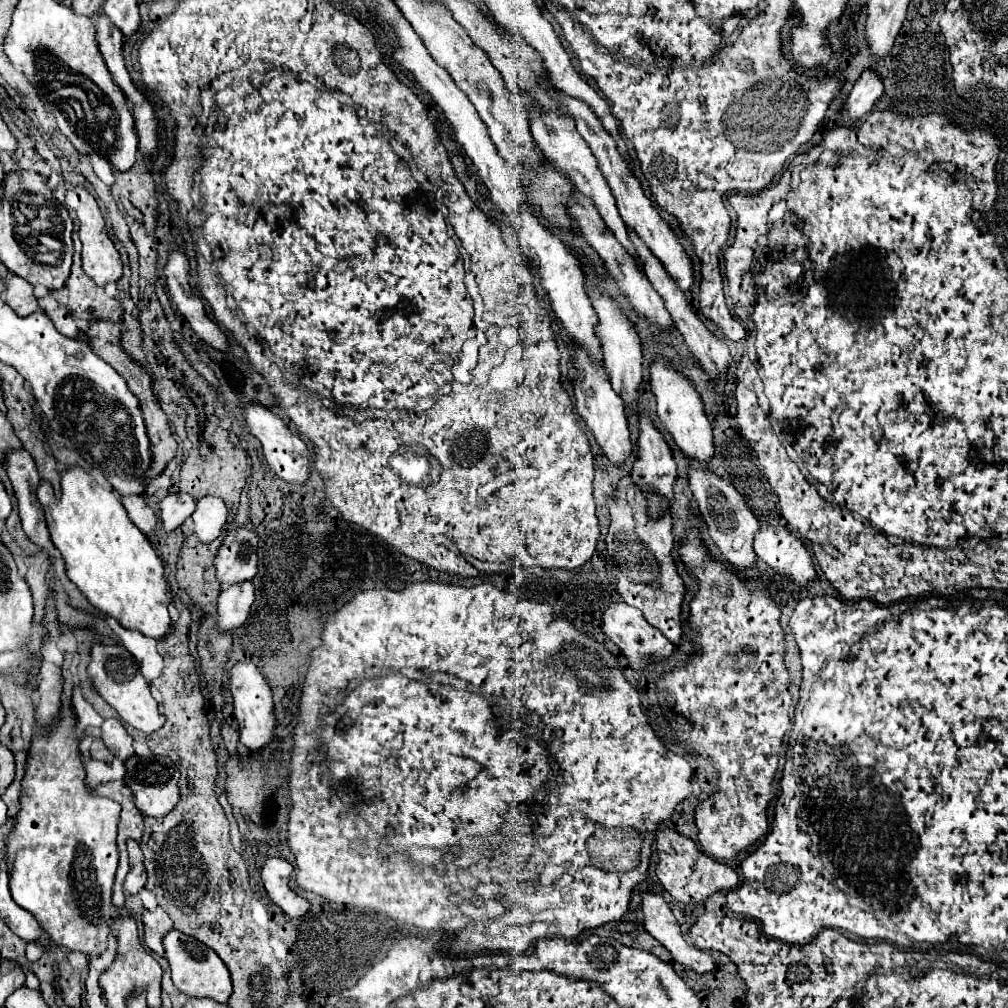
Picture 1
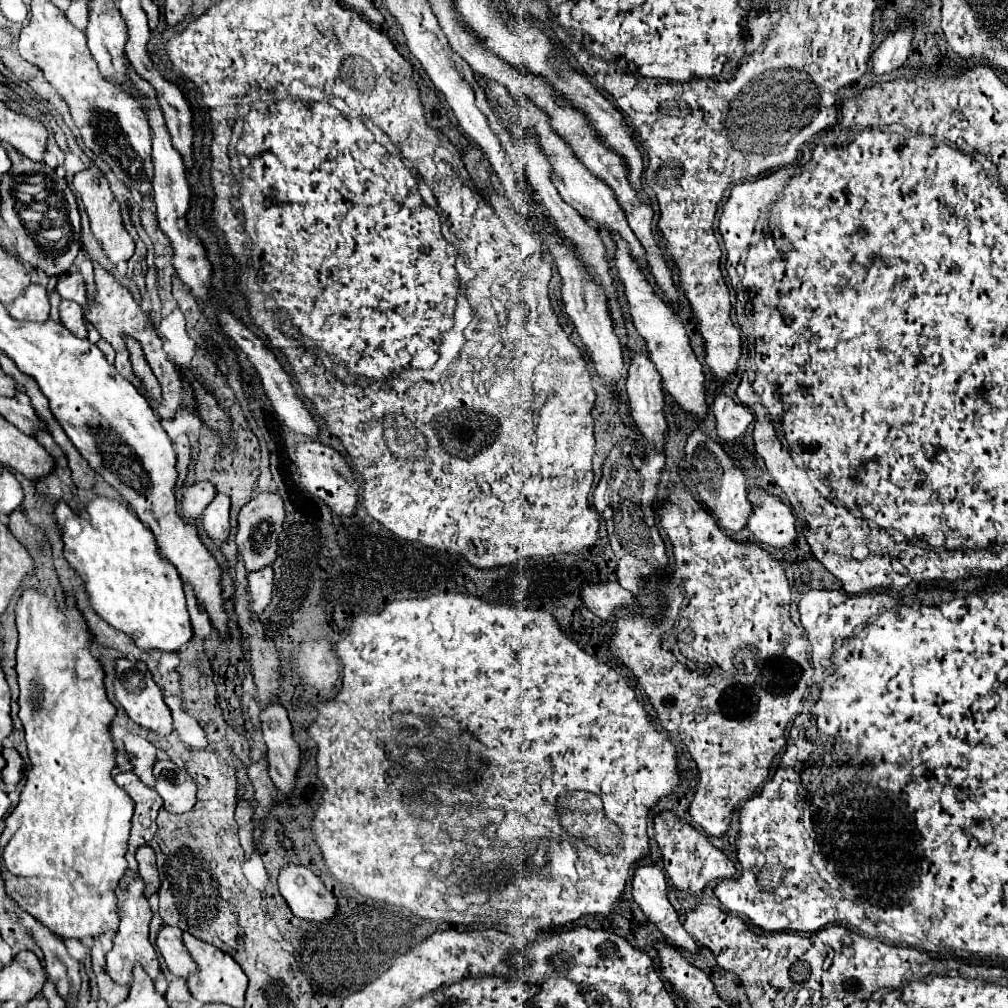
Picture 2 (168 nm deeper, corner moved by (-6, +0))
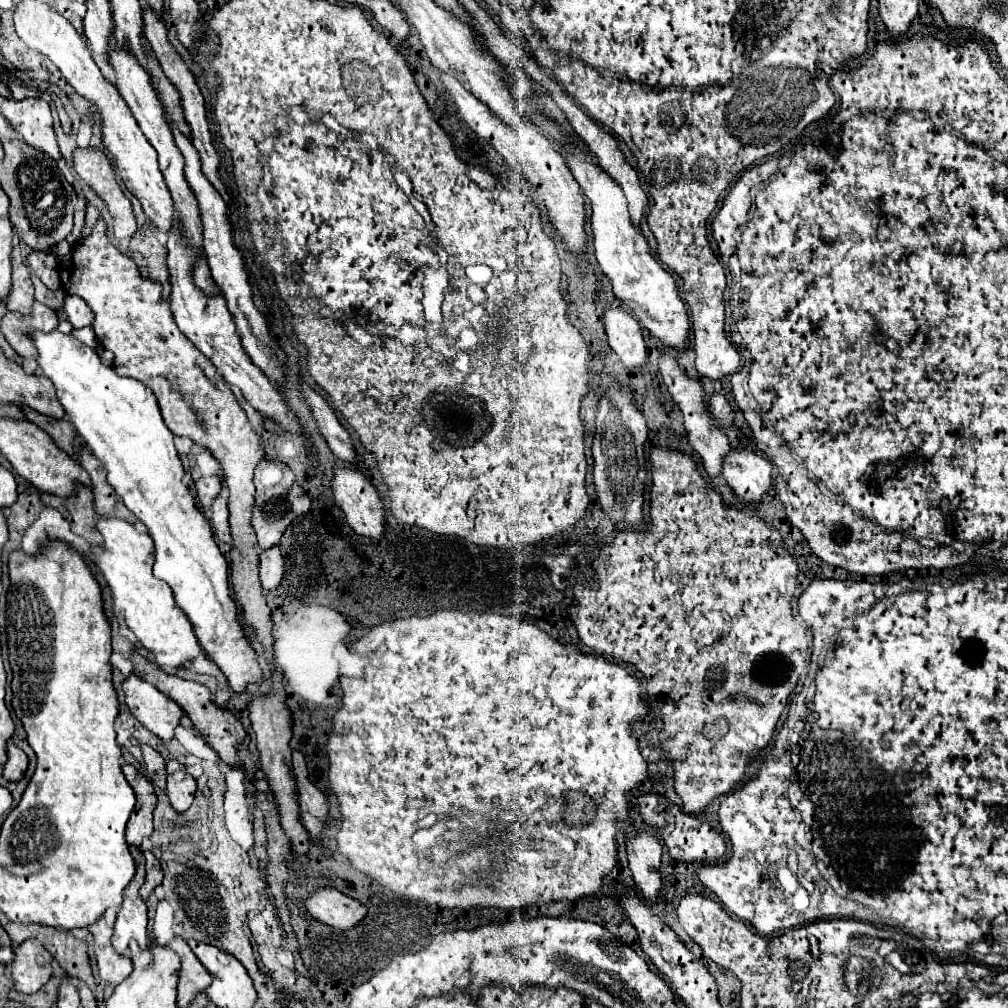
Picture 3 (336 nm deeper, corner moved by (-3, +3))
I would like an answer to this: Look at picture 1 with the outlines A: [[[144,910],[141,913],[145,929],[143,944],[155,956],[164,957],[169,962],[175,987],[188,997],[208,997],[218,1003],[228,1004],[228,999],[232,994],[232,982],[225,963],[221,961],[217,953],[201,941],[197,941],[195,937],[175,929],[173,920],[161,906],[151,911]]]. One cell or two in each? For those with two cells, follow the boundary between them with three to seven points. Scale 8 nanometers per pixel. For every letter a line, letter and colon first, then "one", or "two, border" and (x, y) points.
A: two, border (173, 928), (162, 938), (161, 943), (164, 956)

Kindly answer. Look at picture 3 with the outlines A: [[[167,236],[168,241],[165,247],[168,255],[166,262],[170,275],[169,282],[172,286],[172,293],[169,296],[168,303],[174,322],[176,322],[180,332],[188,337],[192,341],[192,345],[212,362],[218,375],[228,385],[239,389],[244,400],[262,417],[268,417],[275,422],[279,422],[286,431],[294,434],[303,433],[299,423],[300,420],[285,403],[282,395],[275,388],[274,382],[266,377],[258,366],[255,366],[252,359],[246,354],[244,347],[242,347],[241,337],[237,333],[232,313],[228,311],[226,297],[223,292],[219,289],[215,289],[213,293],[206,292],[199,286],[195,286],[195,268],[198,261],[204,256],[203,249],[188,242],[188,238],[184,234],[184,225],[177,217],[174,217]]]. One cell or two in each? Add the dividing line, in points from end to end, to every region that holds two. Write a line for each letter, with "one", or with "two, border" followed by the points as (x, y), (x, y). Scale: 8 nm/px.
A: one

